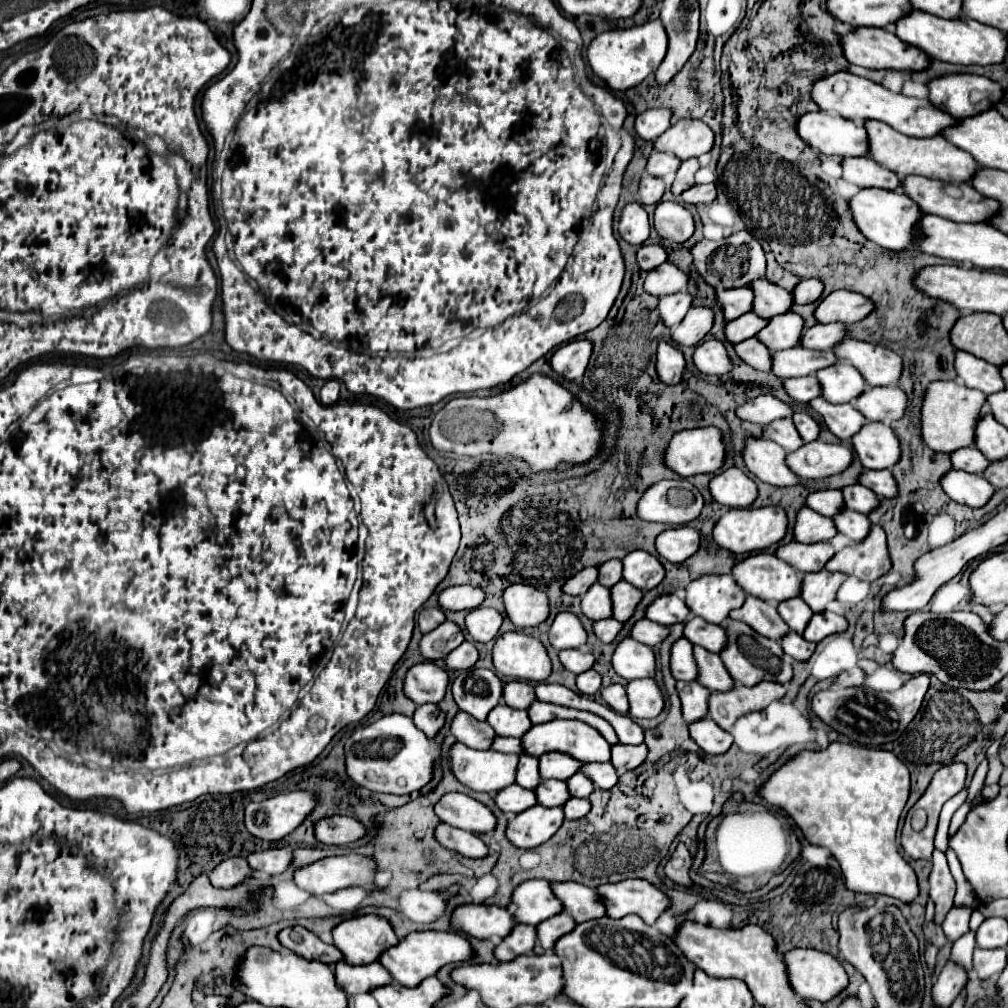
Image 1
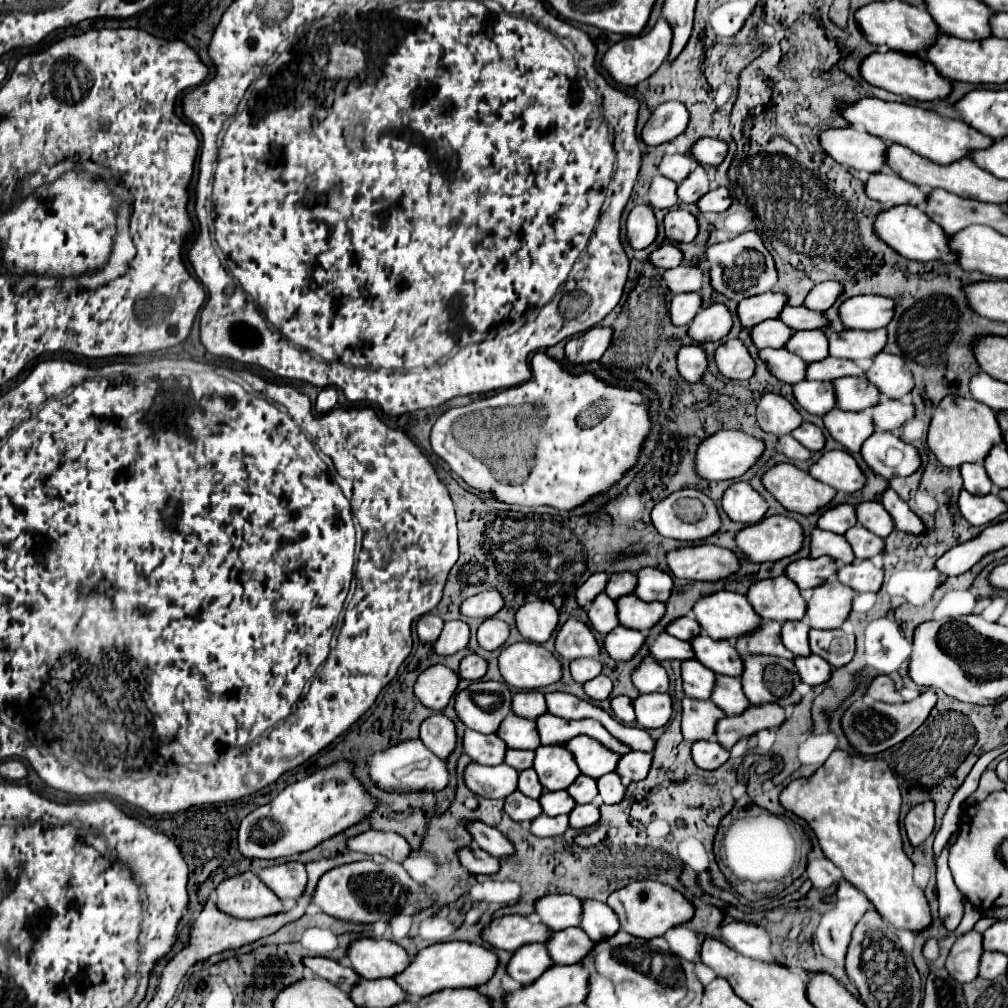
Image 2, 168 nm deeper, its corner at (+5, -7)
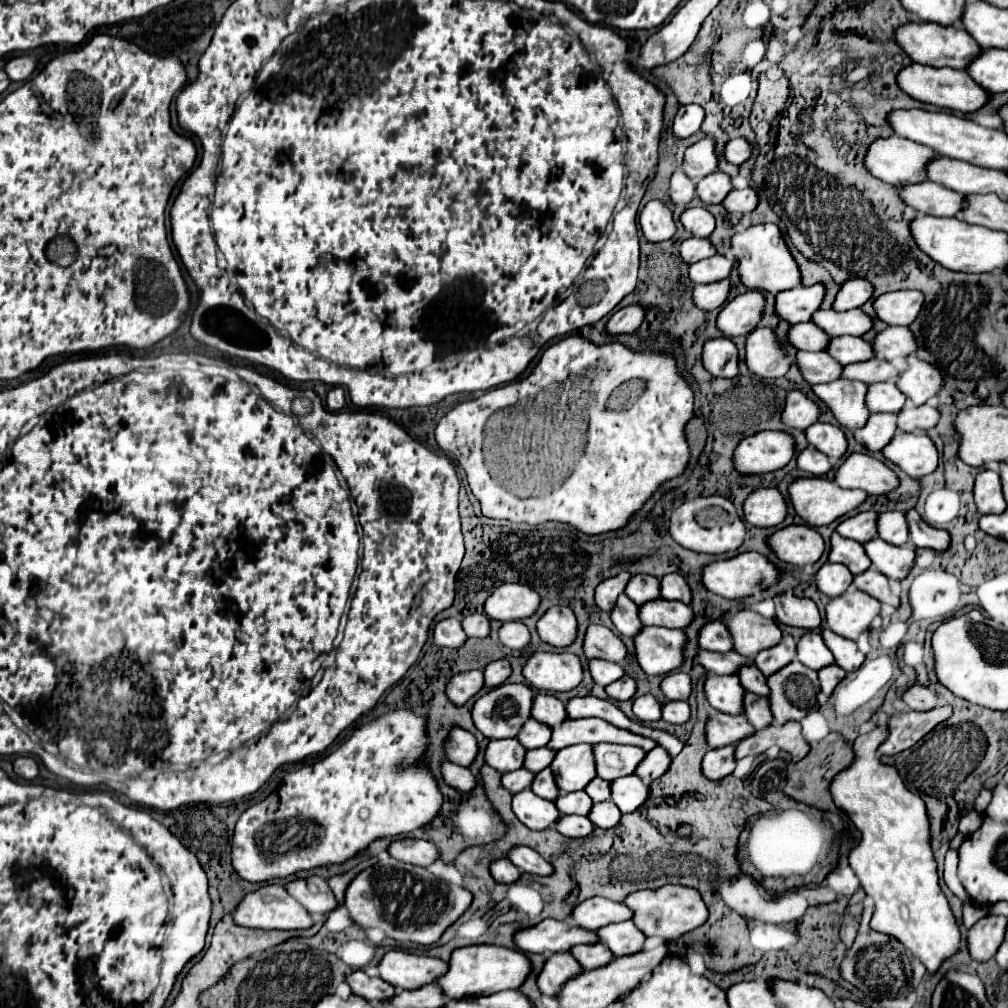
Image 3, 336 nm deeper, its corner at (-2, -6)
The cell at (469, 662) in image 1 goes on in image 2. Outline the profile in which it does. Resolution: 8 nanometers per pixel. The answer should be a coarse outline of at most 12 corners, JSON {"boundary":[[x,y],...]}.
{"boundary":[[468,655],[460,663],[460,677],[478,681],[488,671],[488,661]]}

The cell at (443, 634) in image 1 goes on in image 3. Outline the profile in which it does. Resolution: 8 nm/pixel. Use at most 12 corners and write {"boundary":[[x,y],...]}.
{"boundary":[[465,616],[461,626],[467,638],[485,638],[489,618]]}

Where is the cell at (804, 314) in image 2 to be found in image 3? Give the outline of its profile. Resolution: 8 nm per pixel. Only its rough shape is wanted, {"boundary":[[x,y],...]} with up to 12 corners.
{"boundary":[[817,310],[811,322],[829,336],[861,336],[871,318],[861,310]]}

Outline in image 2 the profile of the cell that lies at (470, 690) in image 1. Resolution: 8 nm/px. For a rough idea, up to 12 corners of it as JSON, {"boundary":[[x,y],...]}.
{"boundary":[[474,681],[456,695],[460,721],[496,733],[512,711],[506,683]]}

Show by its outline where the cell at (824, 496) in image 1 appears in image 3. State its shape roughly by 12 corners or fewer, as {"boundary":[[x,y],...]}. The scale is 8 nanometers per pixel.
{"boundary":[[875,512],[845,518],[837,532],[855,542],[875,536]]}

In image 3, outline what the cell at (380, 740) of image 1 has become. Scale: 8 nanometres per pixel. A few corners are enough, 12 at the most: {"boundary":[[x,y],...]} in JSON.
{"boundary":[[449,760],[441,762],[447,786],[467,792],[475,786],[469,768]]}

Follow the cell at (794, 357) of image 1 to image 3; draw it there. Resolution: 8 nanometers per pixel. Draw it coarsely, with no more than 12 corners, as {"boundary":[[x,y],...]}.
{"boundary":[[881,360],[843,366],[841,376],[865,384],[897,378],[897,370]]}

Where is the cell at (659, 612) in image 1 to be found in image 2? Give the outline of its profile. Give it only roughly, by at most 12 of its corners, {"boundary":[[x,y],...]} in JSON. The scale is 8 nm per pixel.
{"boundary":[[680,617],[668,625],[668,633],[682,641],[700,635],[694,617]]}

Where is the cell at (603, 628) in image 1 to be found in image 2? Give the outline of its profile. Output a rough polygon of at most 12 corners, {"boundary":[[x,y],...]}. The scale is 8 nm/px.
{"boundary":[[616,627],[604,647],[616,661],[630,661],[646,643],[636,629]]}

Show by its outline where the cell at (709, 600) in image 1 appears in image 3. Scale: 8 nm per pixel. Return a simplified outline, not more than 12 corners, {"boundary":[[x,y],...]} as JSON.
{"boundary":[[749,608],[723,612],[735,652],[755,656],[781,640],[777,622]]}

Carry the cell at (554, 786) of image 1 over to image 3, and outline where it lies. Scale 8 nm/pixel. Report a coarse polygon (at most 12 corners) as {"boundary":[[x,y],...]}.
{"boundary":[[585,792],[559,794],[555,806],[561,816],[591,808]]}

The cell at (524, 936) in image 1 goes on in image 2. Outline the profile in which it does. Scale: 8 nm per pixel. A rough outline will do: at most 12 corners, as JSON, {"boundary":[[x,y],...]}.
{"boundary":[[544,943],[520,947],[508,975],[522,985],[534,983],[552,957]]}

